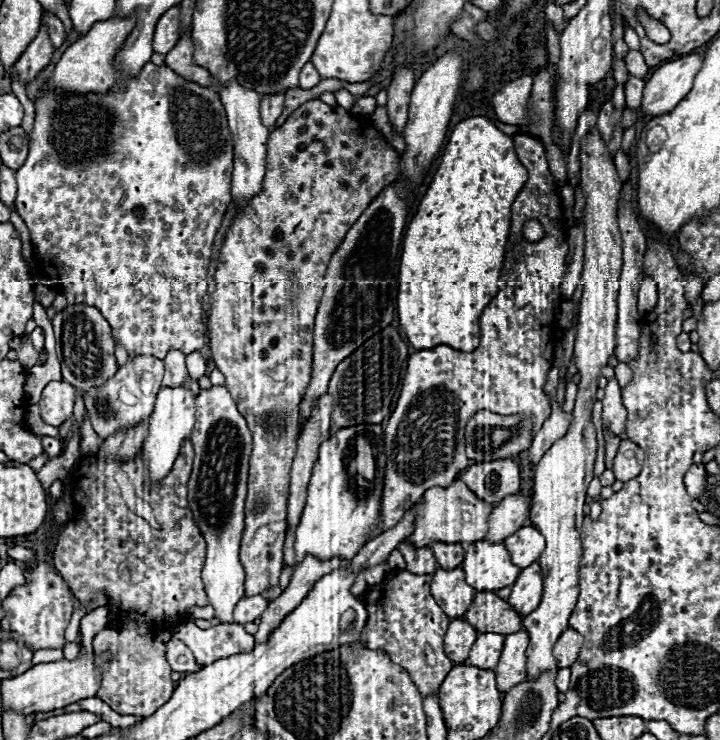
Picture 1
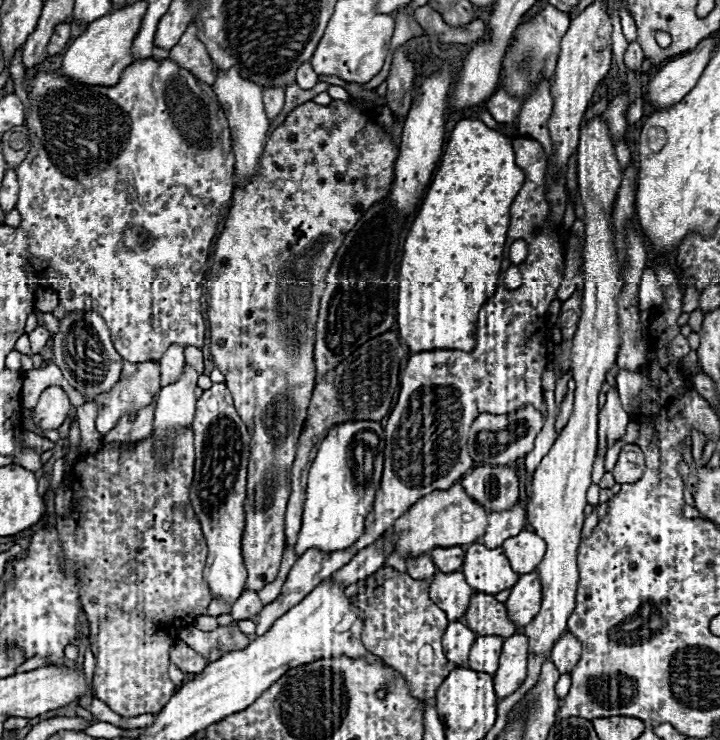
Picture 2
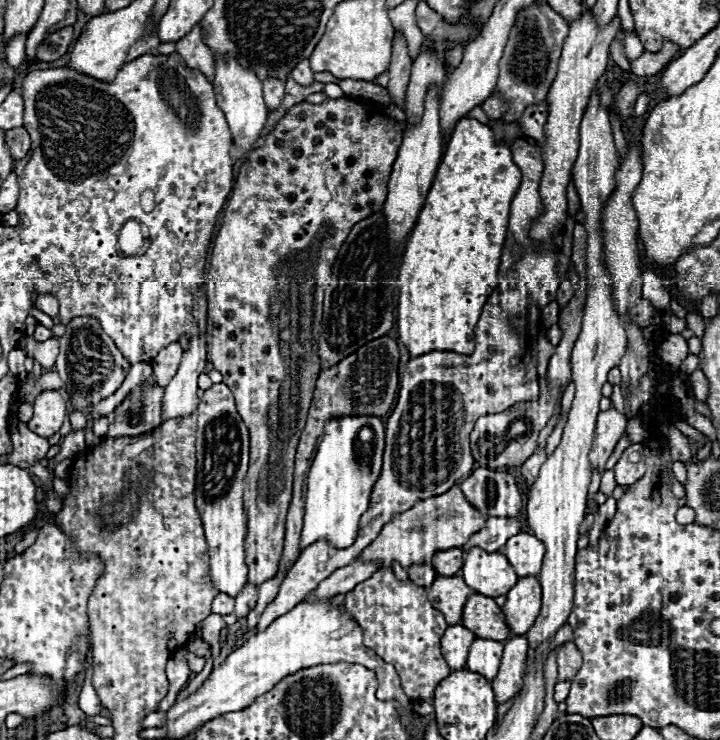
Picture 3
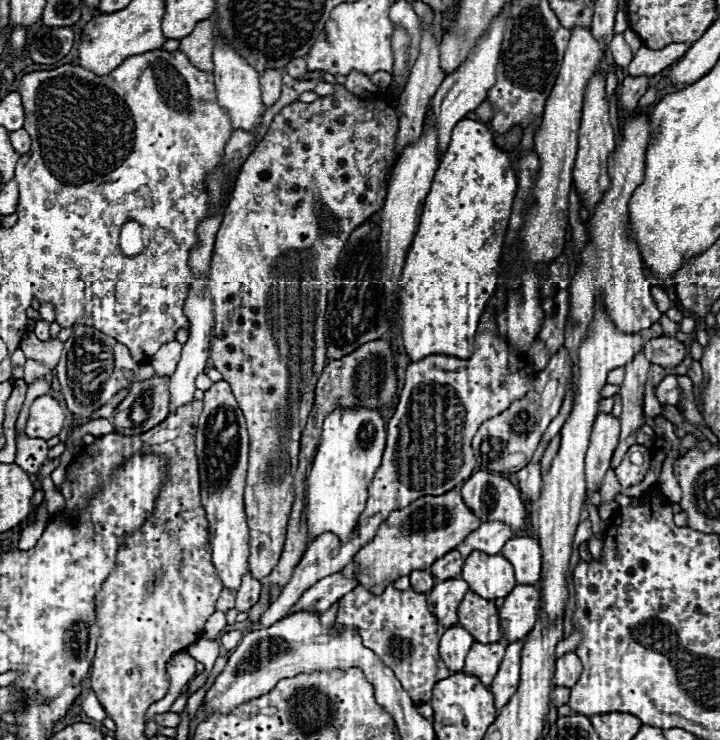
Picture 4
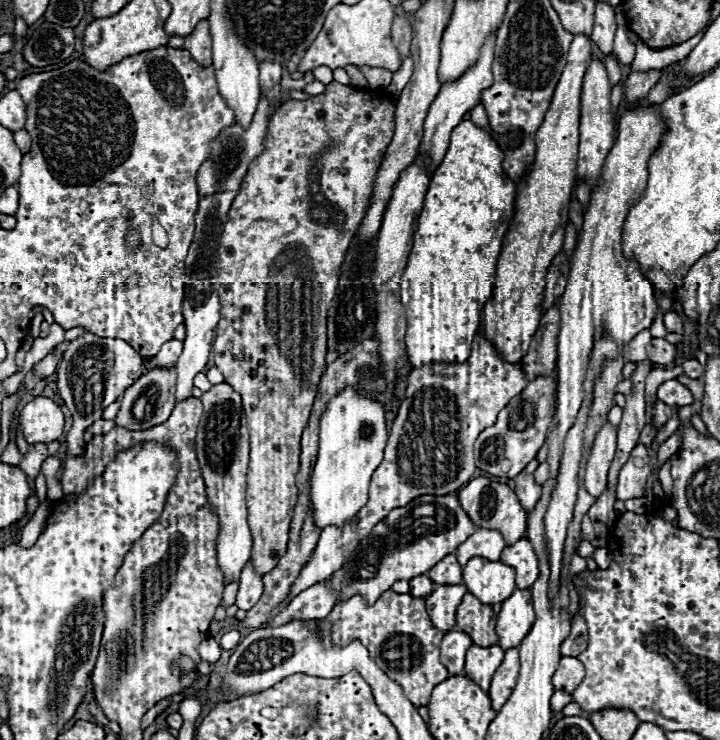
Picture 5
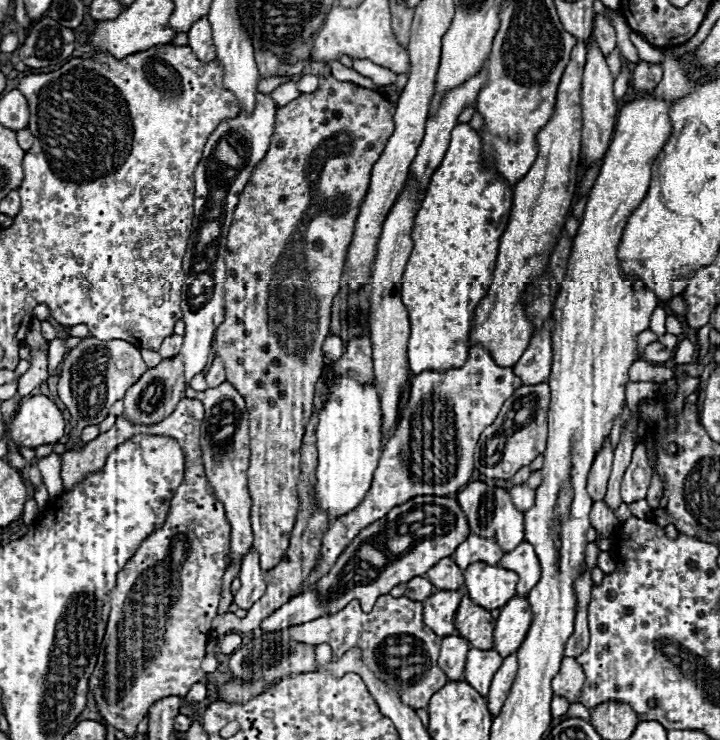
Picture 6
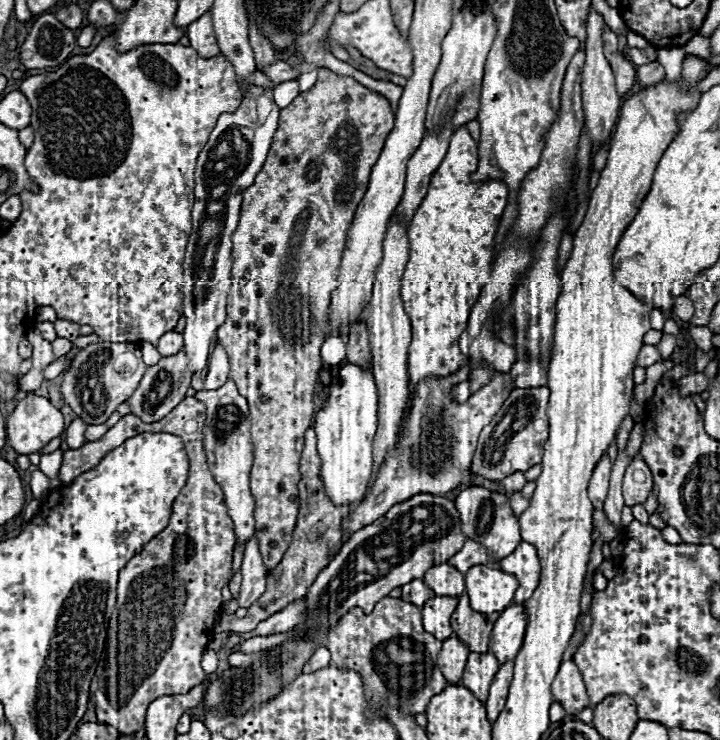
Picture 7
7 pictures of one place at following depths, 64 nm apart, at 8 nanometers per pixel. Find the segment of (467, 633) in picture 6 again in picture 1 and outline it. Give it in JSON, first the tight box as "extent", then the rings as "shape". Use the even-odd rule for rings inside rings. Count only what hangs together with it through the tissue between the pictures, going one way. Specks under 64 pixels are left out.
{"extent":[464,592,522,634],"shape":[[[476,592],[472,606],[464,618],[478,632],[504,632],[512,634],[522,628],[522,616],[502,600],[496,592]]]}

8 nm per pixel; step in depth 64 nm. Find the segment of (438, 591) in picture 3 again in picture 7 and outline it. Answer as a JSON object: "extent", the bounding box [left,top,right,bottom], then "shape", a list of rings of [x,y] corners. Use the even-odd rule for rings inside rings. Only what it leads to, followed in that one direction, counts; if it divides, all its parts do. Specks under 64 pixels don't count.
{"extent":[422,596,458,640],"shape":[[[432,596],[422,606],[424,628],[438,640],[446,640],[452,636],[450,616],[458,606],[458,596]]]}

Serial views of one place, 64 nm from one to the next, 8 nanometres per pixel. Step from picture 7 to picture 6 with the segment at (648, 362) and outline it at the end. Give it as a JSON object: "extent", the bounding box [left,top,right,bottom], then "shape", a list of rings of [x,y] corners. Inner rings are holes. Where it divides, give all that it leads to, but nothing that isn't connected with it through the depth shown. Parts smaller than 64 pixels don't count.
{"extent":[644,342,674,364],"shape":[[[652,342],[644,350],[644,360],[650,364],[664,364],[664,362],[672,360],[672,356],[674,356],[674,350],[664,348],[664,344],[660,344],[660,342]]]}

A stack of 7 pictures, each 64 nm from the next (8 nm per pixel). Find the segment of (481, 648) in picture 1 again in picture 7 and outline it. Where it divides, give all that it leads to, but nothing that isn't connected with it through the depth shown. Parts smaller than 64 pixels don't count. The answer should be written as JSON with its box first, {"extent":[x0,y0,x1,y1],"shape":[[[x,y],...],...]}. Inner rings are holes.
{"extent":[462,652,500,702],"shape":[[[470,652],[462,684],[468,690],[472,690],[478,700],[484,702],[488,698],[488,688],[494,680],[494,674],[498,672],[498,668],[500,668],[500,664],[492,652],[486,652],[486,654]]]}

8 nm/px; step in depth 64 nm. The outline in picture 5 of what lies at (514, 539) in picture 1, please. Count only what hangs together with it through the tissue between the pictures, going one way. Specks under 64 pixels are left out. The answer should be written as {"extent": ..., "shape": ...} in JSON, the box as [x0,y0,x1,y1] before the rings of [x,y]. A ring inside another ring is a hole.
{"extent":[500,538,540,588],"shape":[[[526,538],[514,542],[512,546],[506,546],[500,560],[516,570],[516,586],[518,588],[530,588],[540,574],[538,556],[534,552],[532,542]]]}

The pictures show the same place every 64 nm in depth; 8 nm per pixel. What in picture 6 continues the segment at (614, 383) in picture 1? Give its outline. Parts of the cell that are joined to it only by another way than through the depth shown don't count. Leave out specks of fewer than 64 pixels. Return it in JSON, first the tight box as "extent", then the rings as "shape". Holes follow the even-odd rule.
{"extent":[588,436,612,500],"shape":[[[610,436],[604,438],[602,448],[596,452],[596,458],[592,462],[590,474],[588,474],[588,494],[592,500],[602,500],[606,494],[606,482],[610,476],[610,466],[612,466],[612,442]]]}

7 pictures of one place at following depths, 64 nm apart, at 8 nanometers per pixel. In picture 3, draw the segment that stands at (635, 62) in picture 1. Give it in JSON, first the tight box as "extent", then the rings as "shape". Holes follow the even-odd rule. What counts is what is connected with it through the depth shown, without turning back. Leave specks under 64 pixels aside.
{"extent":[624,34,644,62],"shape":[[[626,34],[626,42],[624,42],[624,48],[626,48],[626,56],[630,62],[634,62],[636,58],[642,56],[644,48],[640,44],[640,40],[634,36],[634,34]]]}

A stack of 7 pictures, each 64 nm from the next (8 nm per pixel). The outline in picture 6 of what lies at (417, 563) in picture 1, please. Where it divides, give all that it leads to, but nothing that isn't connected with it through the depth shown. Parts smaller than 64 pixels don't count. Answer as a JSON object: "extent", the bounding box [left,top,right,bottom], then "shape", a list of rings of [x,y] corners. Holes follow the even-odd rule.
{"extent":[404,576,434,602],"shape":[[[418,576],[418,578],[412,578],[412,580],[406,584],[406,594],[404,594],[404,596],[412,598],[412,600],[416,600],[416,602],[424,602],[428,596],[432,596],[432,592],[434,592],[434,586],[432,586],[426,578]]]}

